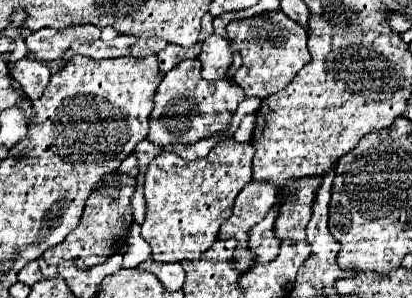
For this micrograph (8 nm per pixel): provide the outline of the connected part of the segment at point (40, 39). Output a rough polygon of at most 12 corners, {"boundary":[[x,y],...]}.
{"boundary":[[94,25],[38,29],[26,37],[34,59],[62,59],[72,43],[100,37]]}

